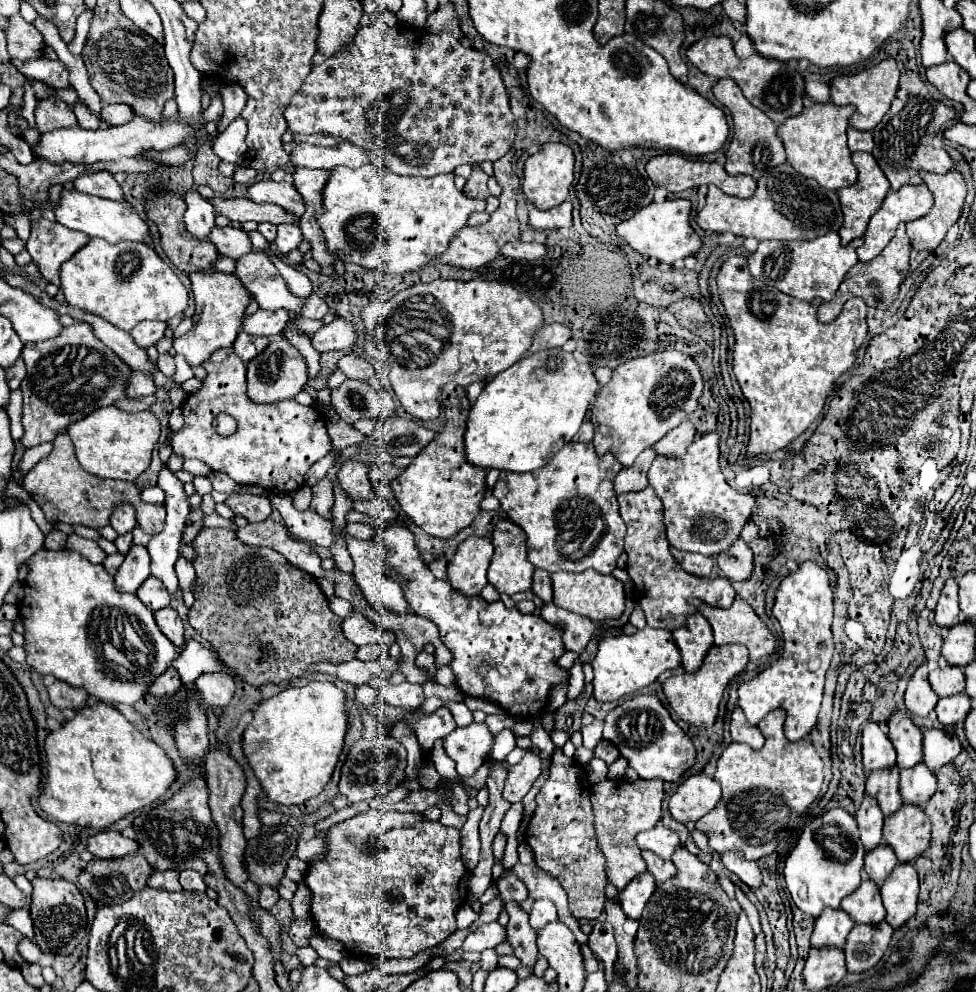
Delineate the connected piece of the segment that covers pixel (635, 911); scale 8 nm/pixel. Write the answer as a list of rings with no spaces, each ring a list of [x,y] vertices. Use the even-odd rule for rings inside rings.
[[[644,872],[644,874],[636,876],[636,880],[632,880],[618,896],[624,914],[632,920],[640,920],[642,910],[644,910],[646,902],[650,900],[654,888],[656,888],[656,882],[654,882],[652,874]]]

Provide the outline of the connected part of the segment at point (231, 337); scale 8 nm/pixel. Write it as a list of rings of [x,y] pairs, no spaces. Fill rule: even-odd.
[[[214,272],[214,274],[192,274],[192,292],[196,300],[196,324],[194,328],[174,340],[174,350],[186,358],[190,366],[202,366],[212,352],[218,348],[230,348],[240,332],[244,312],[248,308],[248,292],[240,284],[240,280],[234,274],[224,274],[224,272]]]

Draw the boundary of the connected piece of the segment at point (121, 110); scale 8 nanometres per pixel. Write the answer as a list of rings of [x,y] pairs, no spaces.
[[[106,104],[100,114],[108,122],[108,126],[128,124],[134,118],[134,112],[132,112],[132,108],[128,104]]]

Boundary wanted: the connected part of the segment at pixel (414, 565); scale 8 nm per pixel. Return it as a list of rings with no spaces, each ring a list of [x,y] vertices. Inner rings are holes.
[[[400,524],[386,526],[376,534],[374,542],[382,544],[386,548],[388,564],[394,566],[396,572],[400,572],[400,576],[410,582],[408,590],[406,590],[406,602],[410,604],[412,612],[434,620],[434,624],[440,628],[440,640],[446,644],[446,648],[450,652],[454,652],[454,660],[452,660],[450,668],[456,676],[456,684],[460,686],[460,690],[468,696],[492,700],[494,704],[502,706],[512,716],[534,718],[534,716],[542,714],[552,686],[562,682],[568,676],[566,670],[558,670],[554,666],[554,660],[564,654],[560,628],[548,624],[538,614],[522,614],[518,608],[508,610],[500,600],[498,602],[486,602],[482,596],[460,594],[450,586],[450,582],[434,578],[432,572],[424,566],[420,552],[416,550],[414,534],[406,526],[400,526]]]

